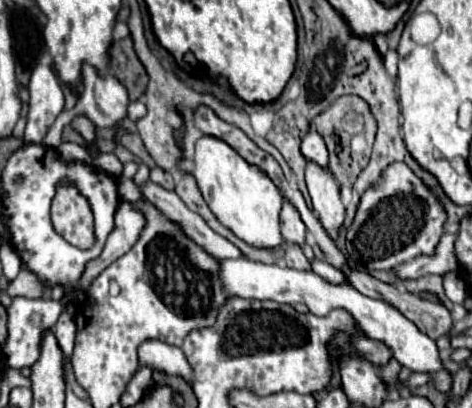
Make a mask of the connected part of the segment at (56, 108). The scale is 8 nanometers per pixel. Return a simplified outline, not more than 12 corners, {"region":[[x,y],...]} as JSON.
{"region":[[49,66],[29,82],[25,142],[43,144],[65,96]]}

